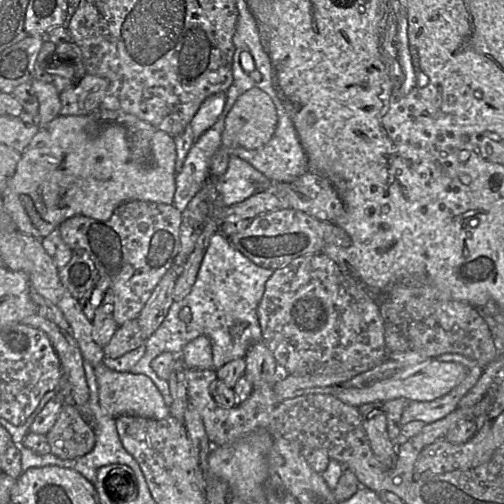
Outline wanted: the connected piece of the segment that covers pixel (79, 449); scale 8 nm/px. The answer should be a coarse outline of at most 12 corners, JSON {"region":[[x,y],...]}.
{"region":[[72,402],[46,434],[51,453],[89,453],[96,434]]}

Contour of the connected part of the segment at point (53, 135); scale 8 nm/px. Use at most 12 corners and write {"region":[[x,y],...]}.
{"region":[[57,116],[3,203],[42,239],[128,201],[172,205],[174,138],[133,160],[126,128]]}

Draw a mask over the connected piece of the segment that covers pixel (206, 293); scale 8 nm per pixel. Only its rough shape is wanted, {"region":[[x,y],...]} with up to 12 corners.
{"region":[[215,233],[190,293],[174,302],[129,370],[180,355],[198,336],[213,367],[262,341],[257,308],[276,269]]}

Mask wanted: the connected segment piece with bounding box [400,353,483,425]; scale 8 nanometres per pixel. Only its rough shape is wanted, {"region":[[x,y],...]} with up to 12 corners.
{"region":[[444,353],[439,361],[467,368],[464,380],[432,401],[409,401],[401,425],[433,423],[458,407],[476,384],[482,366],[464,355]]}

